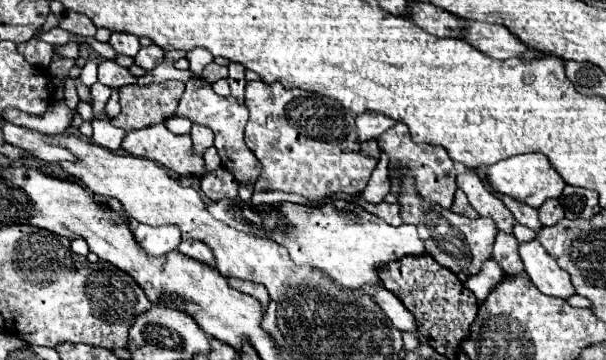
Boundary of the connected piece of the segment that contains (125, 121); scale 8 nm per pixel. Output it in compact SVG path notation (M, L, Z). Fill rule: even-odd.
M179 80L149 86L123 86L119 88L121 114L111 118L111 124L123 130L137 130L165 122L175 114L183 90L185 84Z

